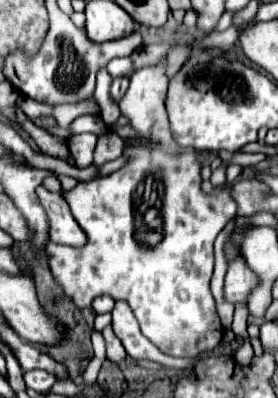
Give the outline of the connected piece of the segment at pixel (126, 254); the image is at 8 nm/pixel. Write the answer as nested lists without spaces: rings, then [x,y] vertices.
[[[166,59],[156,65],[142,67],[130,75],[130,87],[118,103],[122,115],[130,119],[130,125],[156,143],[162,143],[162,149],[150,151],[138,143],[126,143],[124,155],[130,157],[128,165],[110,173],[108,177],[78,183],[68,193],[62,191],[56,175],[44,179],[44,185],[50,191],[60,193],[68,201],[74,219],[88,237],[84,247],[64,249],[58,245],[48,245],[46,253],[50,255],[50,269],[54,279],[62,285],[64,293],[72,297],[78,309],[90,307],[94,297],[106,293],[116,301],[126,301],[130,305],[134,317],[140,323],[142,335],[164,355],[198,357],[212,351],[220,343],[224,333],[220,317],[216,313],[214,297],[210,293],[210,277],[214,269],[214,239],[226,227],[226,223],[236,217],[236,201],[231,197],[231,185],[215,189],[210,195],[204,193],[200,189],[202,179],[196,151],[178,147],[170,137],[168,117],[164,109],[168,81],[170,79],[166,75]]]

